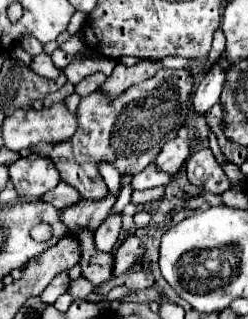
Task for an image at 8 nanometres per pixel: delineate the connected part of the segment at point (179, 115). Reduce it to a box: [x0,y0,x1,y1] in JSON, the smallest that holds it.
[31,69,193,197]

